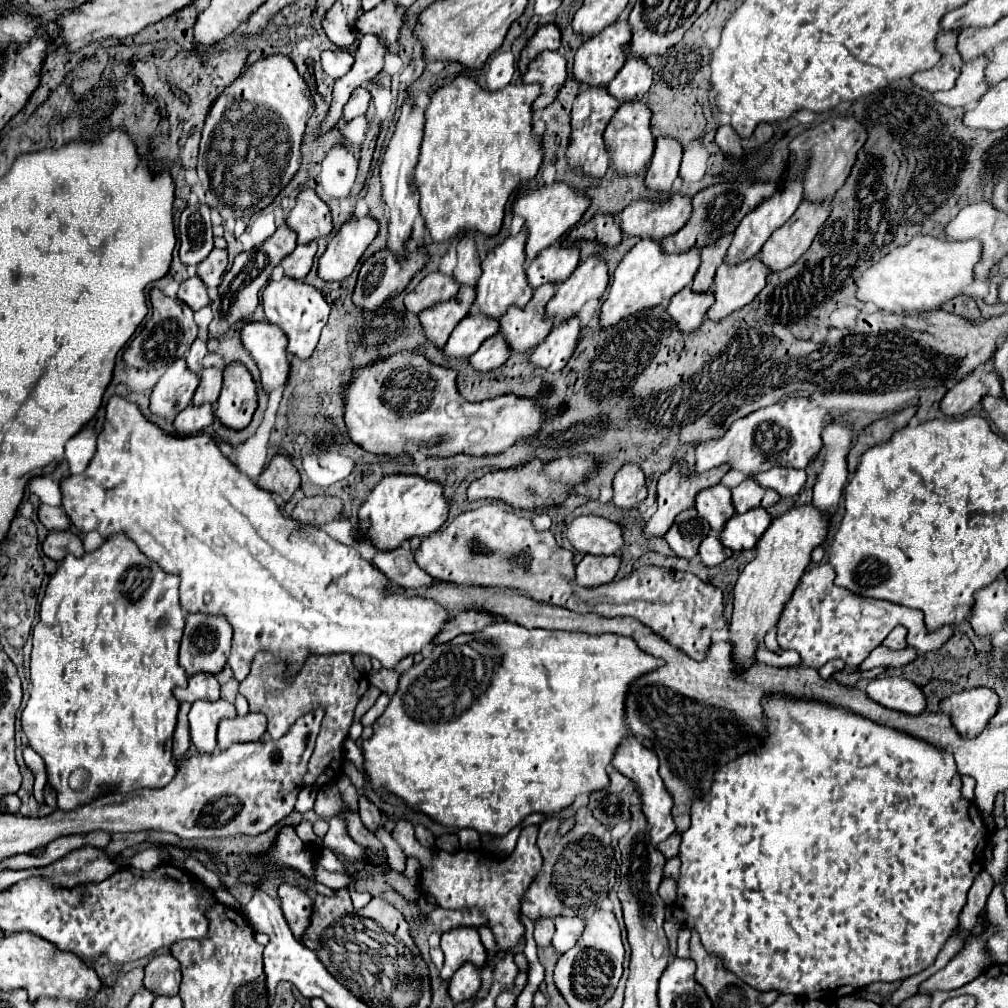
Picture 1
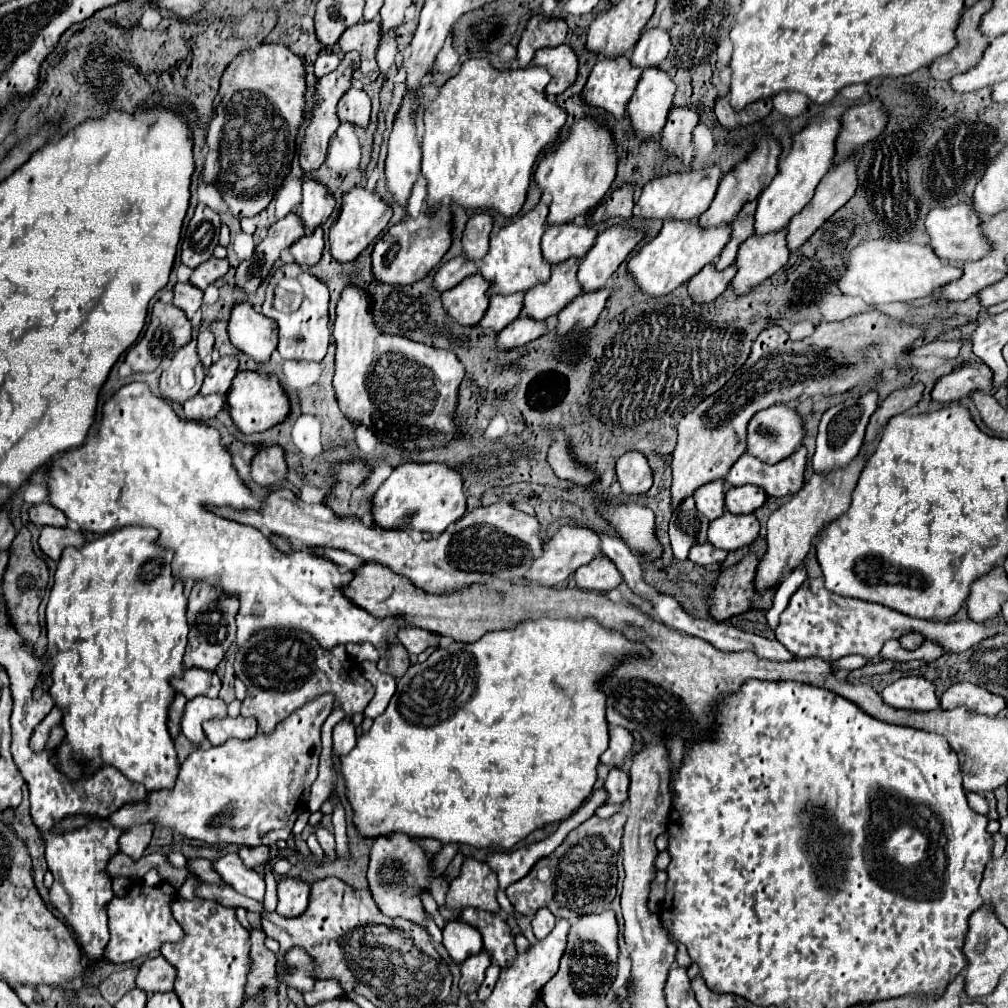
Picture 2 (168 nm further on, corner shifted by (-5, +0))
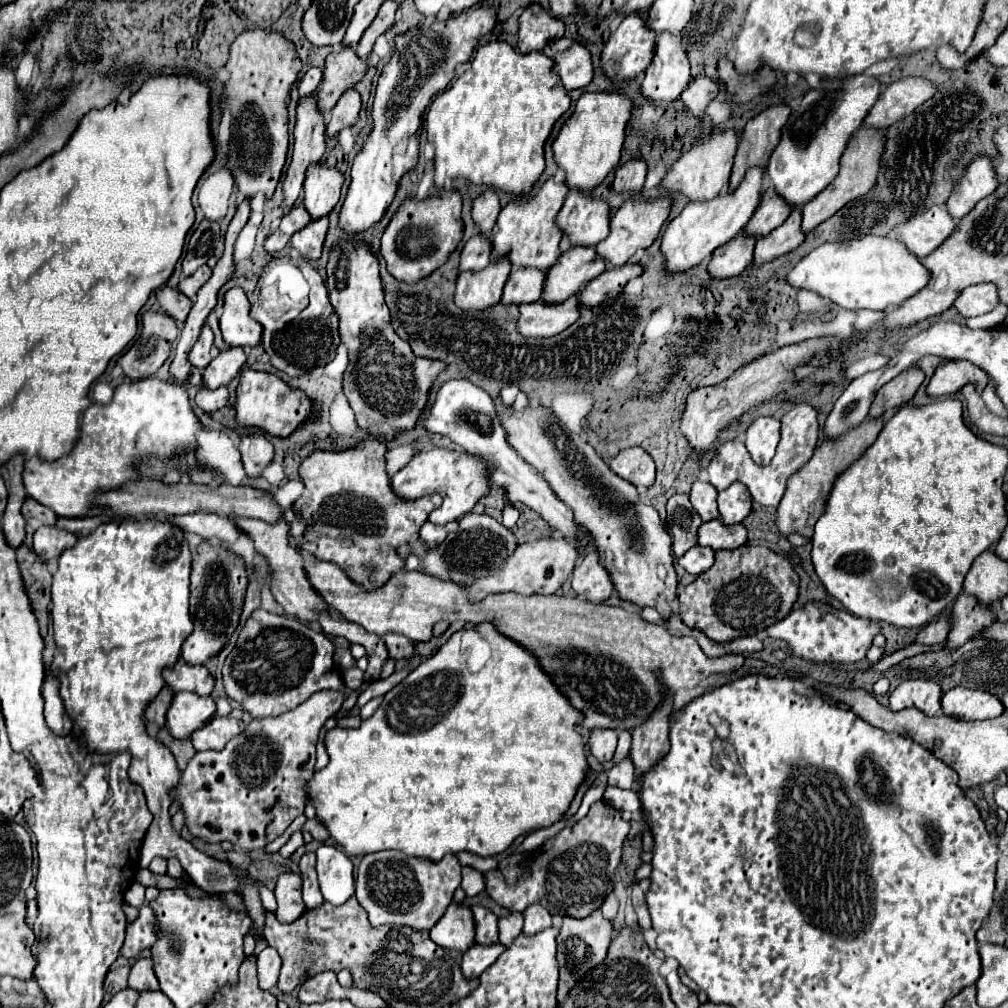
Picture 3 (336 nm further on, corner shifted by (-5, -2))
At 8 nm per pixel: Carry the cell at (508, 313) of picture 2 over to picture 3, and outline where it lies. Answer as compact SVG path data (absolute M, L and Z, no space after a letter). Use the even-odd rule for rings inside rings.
M518 269L510 273L502 303L504 305L524 305L524 303L534 303L542 295L542 283L544 283L546 271L540 269Z

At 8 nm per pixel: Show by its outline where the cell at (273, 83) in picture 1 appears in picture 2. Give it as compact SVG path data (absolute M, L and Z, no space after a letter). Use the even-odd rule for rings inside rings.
M262 43L250 51L242 51L226 67L220 91L214 99L214 115L206 131L208 155L204 165L204 181L218 187L234 217L242 219L258 215L282 187L296 153L296 131L304 121L304 89L304 65L298 55L284 45Z

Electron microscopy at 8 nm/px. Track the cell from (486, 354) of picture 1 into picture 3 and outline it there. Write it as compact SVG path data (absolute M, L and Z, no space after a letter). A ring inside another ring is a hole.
M570 297L558 305L544 305L542 301L520 305L516 329L526 339L546 339L562 333L578 319L578 297Z

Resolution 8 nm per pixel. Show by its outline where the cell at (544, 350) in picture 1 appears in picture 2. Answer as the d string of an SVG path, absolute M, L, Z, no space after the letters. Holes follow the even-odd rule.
M602 287L598 291L582 293L574 301L570 301L560 313L558 313L558 333L564 335L570 329L578 327L592 327L600 315L600 311L606 307L608 289Z

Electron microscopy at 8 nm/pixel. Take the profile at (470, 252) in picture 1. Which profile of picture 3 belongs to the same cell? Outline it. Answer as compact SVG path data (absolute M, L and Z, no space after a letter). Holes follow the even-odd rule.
M488 189L484 191L472 205L472 219L474 223L478 225L478 233L486 239L492 237L492 231L494 231L494 225L496 225L496 219L498 219L498 213L500 213L500 201L498 201L498 195L494 189Z

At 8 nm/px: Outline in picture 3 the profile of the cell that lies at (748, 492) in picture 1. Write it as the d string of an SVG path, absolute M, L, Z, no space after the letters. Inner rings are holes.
M734 483L728 489L718 493L718 509L720 517L726 525L742 523L752 511L752 497L742 483Z

